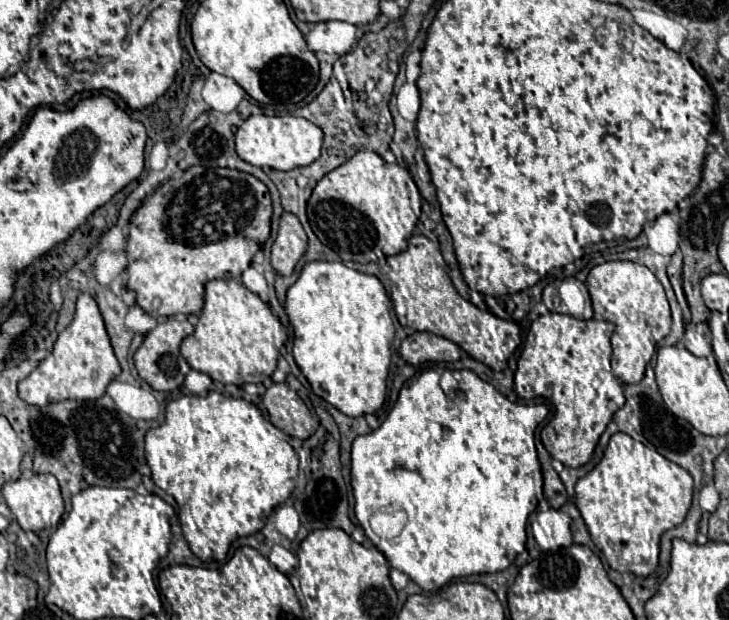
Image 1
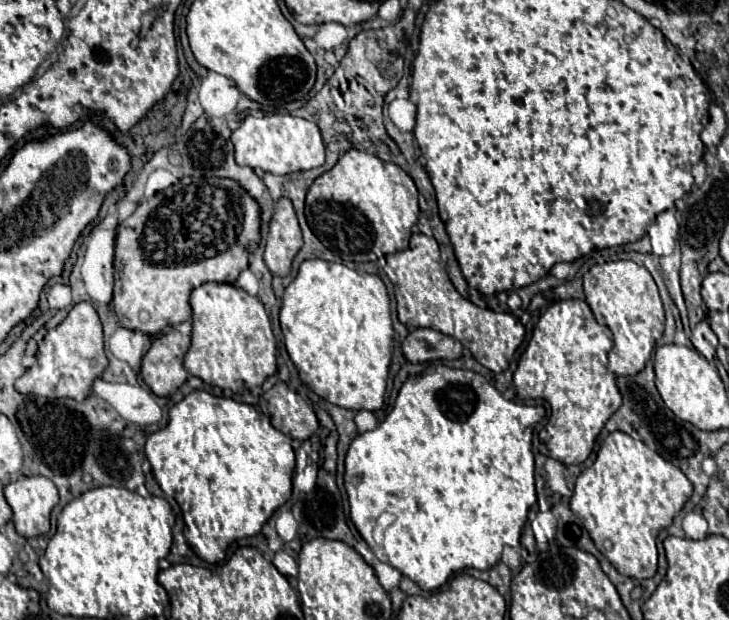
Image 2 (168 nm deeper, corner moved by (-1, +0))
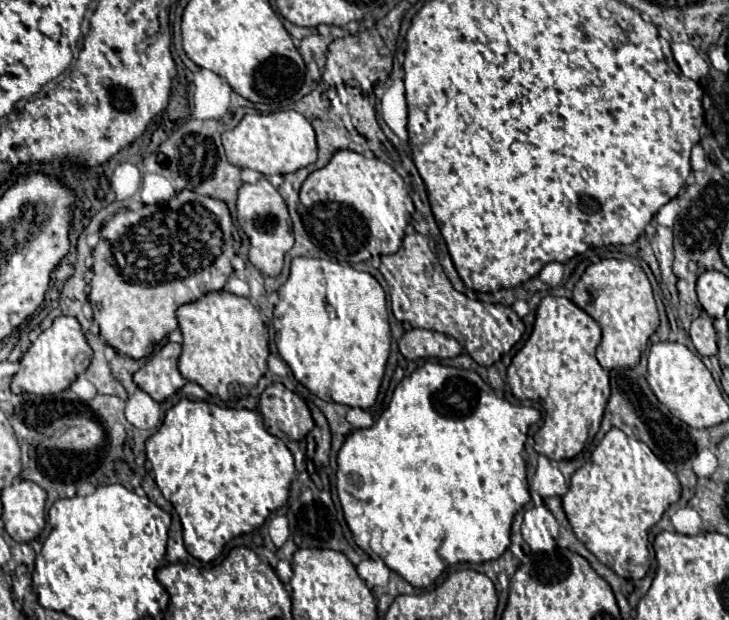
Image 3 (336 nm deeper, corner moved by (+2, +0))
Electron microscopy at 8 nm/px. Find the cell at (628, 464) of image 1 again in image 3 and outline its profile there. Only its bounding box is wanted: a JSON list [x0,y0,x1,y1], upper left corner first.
[562,429,680,579]

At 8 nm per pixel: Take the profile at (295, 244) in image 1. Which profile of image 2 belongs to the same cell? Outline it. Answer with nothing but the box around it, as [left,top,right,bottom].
[265,199,303,275]

